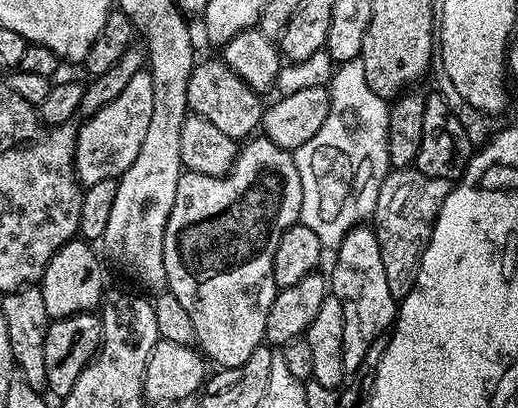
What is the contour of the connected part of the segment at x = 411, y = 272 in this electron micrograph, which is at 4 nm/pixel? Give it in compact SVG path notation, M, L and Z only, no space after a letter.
M414 168L392 169L381 184L373 229L381 248L381 264L385 264L385 280L389 280L389 292L393 292L396 300L409 296L409 292L415 289L415 277L423 253L431 239L441 204L451 188L452 183L425 176Z

